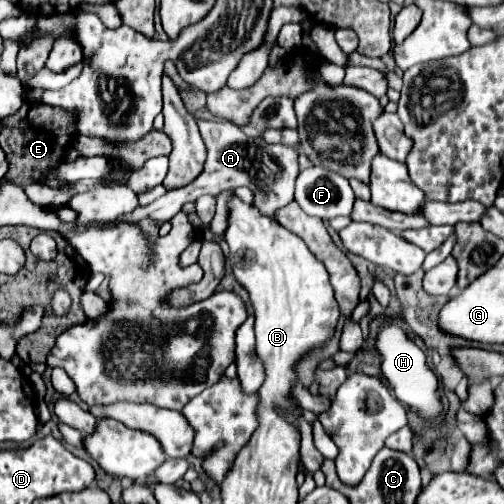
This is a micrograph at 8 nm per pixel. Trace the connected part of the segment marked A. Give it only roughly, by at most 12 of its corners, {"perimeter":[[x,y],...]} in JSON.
{"perimeter":[[195,118],[209,152],[191,184],[121,222],[171,220],[211,184],[249,184],[275,224],[295,200],[299,146]]}

